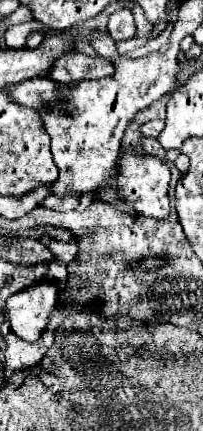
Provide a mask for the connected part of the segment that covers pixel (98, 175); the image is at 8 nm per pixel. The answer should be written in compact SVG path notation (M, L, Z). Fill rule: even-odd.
M93 29L89 33L89 45L97 55L115 62L115 75L73 83L73 87L61 87L61 83L55 83L61 103L47 103L39 111L45 133L51 137L53 161L59 167L59 177L53 183L53 193L57 197L67 193L95 193L107 183L123 133L133 121L133 115L171 93L177 85L177 73L181 69L177 61L179 43L169 43L157 53L141 59L129 59L117 52L115 41L105 31Z

